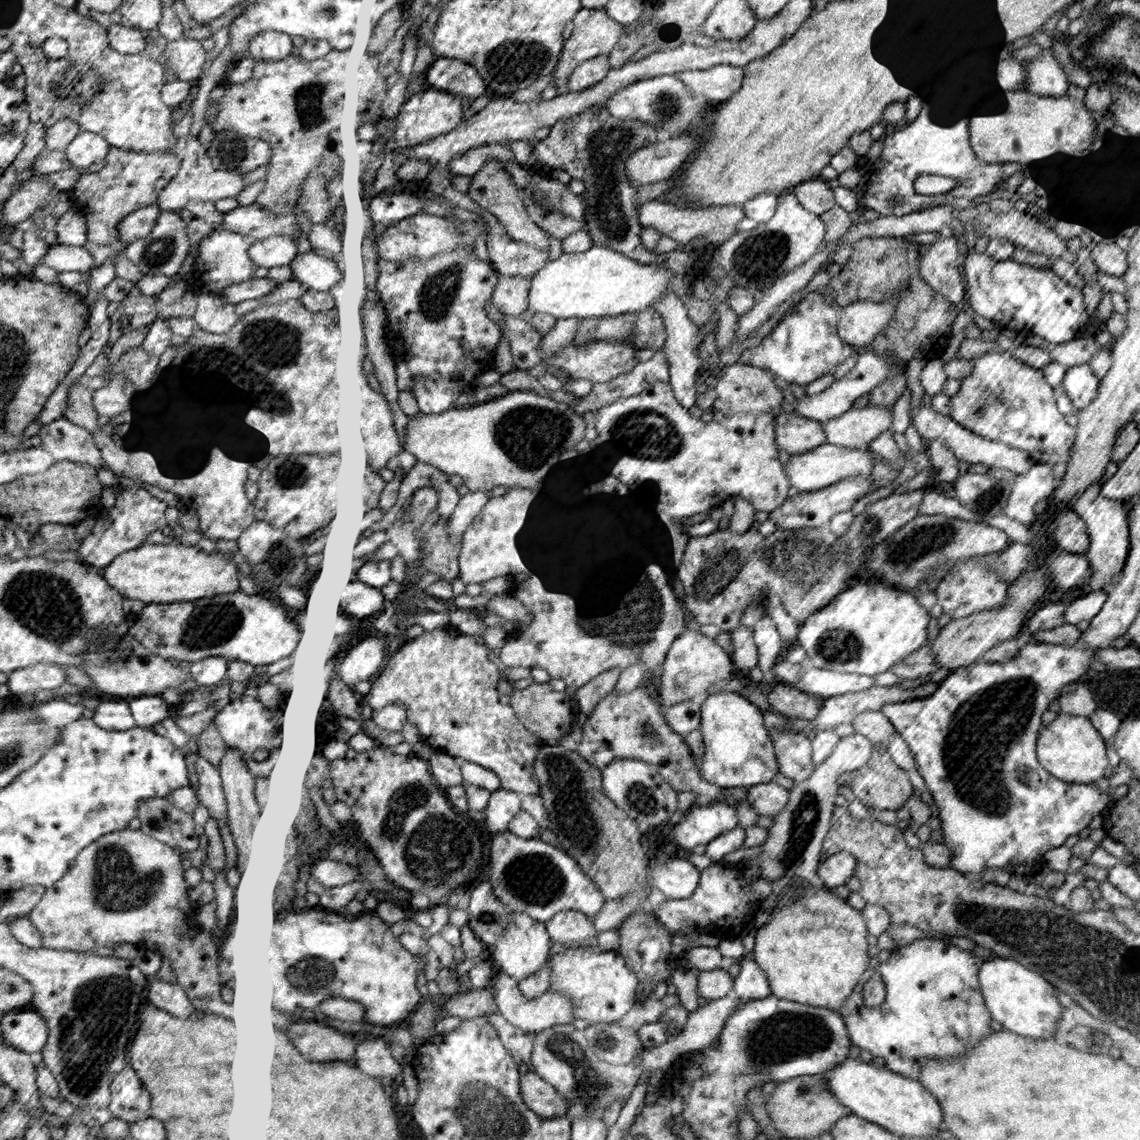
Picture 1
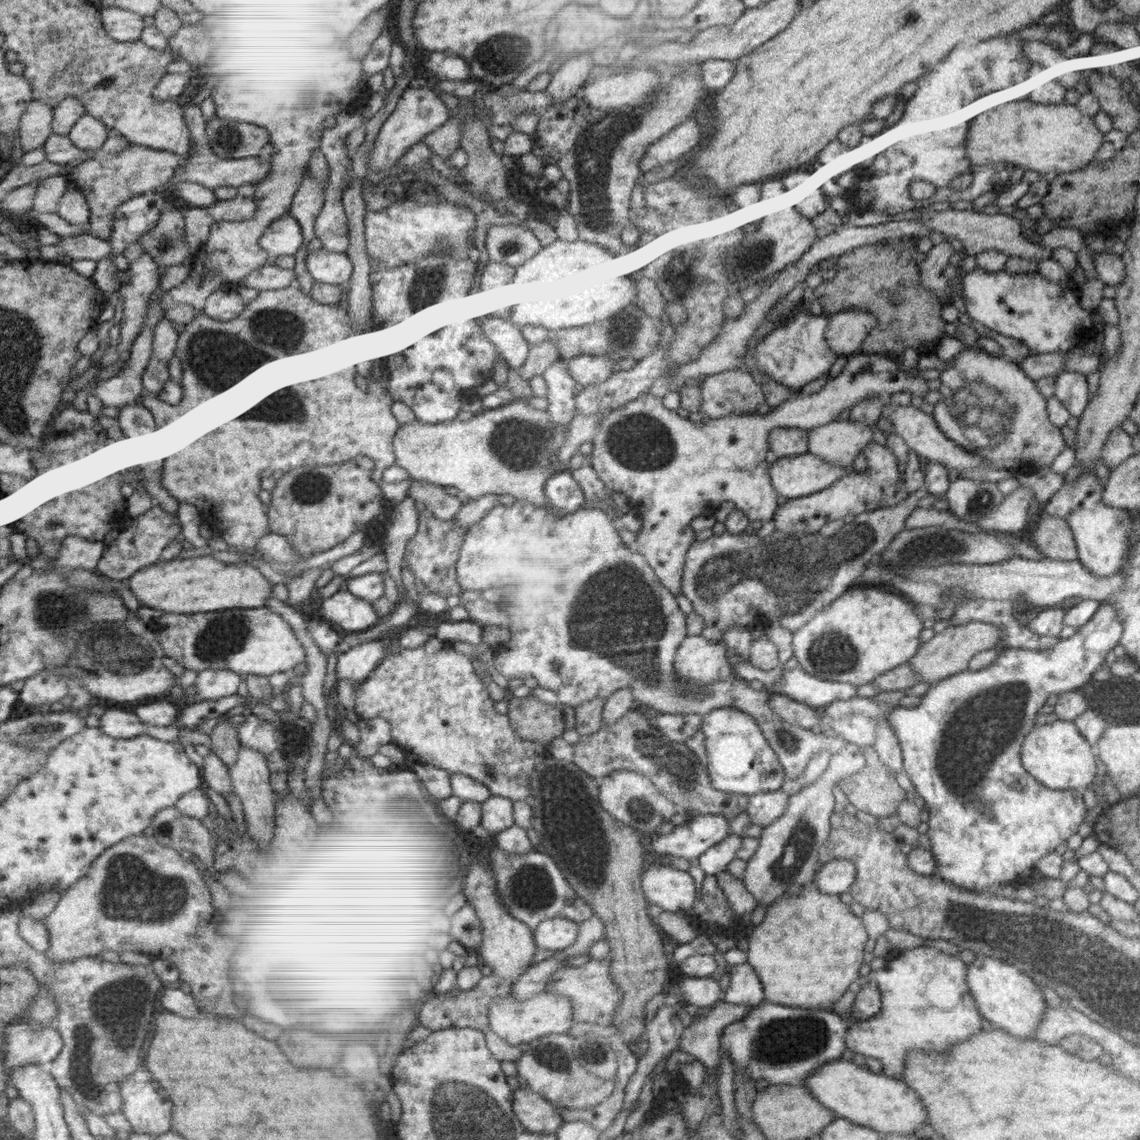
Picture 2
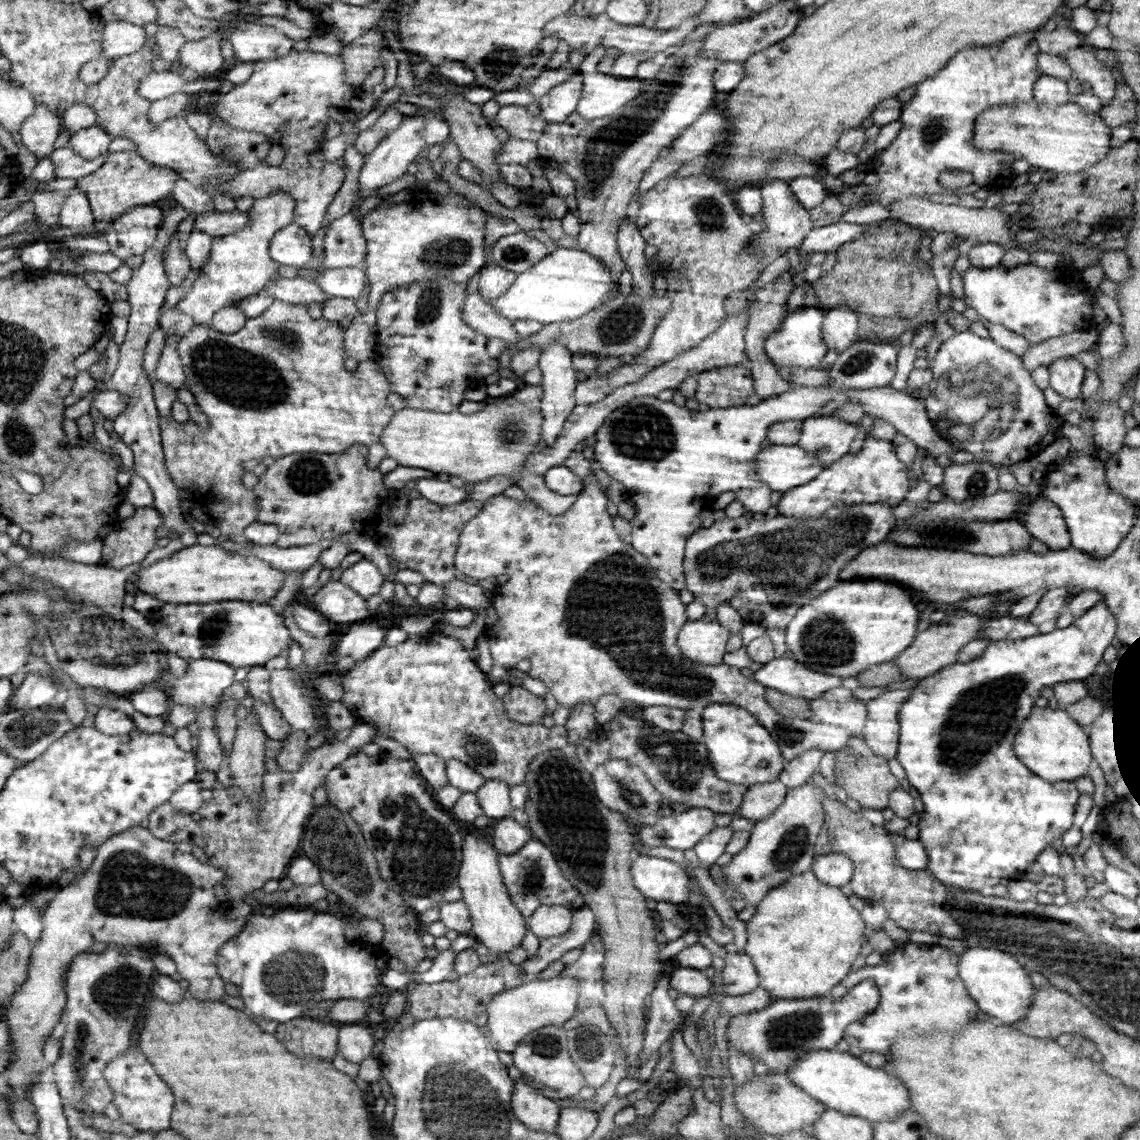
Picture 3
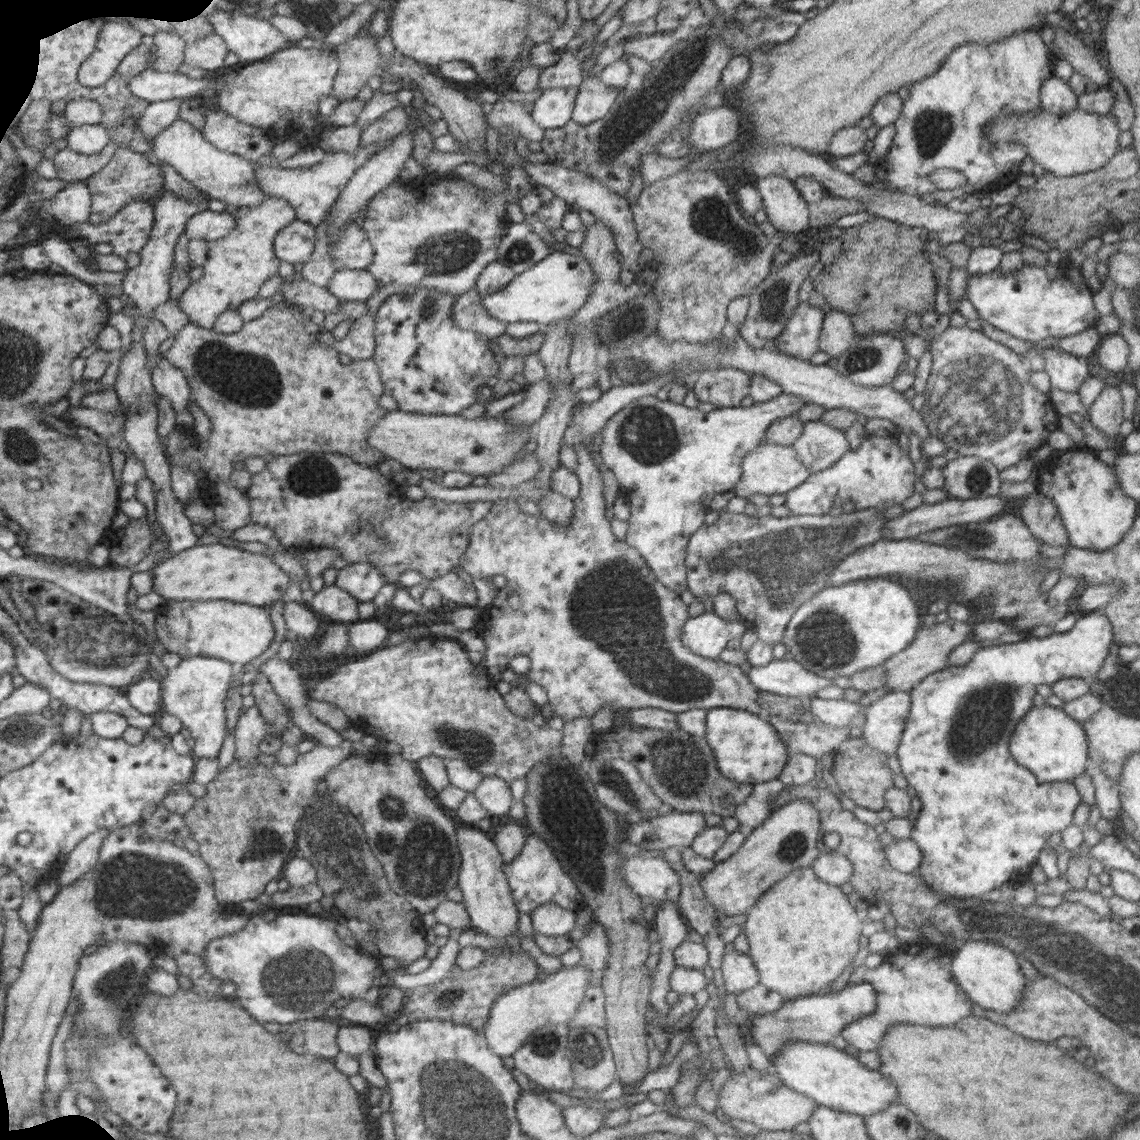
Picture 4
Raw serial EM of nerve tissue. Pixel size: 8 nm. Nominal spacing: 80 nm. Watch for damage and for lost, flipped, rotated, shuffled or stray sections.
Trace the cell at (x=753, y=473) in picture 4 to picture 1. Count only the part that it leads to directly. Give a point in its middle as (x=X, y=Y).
(x=827, y=465)

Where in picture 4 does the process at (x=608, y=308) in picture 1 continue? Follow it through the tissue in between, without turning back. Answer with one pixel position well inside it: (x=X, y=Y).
(x=557, y=289)

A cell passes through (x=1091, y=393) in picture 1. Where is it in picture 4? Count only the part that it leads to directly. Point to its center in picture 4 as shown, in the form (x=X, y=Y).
(x=1067, y=373)

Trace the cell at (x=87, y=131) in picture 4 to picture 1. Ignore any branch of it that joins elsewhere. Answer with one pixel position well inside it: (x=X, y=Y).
(x=88, y=149)

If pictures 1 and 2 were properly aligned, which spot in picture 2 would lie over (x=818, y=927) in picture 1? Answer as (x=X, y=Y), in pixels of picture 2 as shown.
(x=815, y=933)

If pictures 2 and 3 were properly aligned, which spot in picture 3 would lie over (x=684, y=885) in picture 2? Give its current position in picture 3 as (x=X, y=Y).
(x=680, y=876)

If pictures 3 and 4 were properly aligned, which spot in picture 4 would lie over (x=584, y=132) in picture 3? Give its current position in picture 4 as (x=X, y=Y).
(x=584, y=132)

